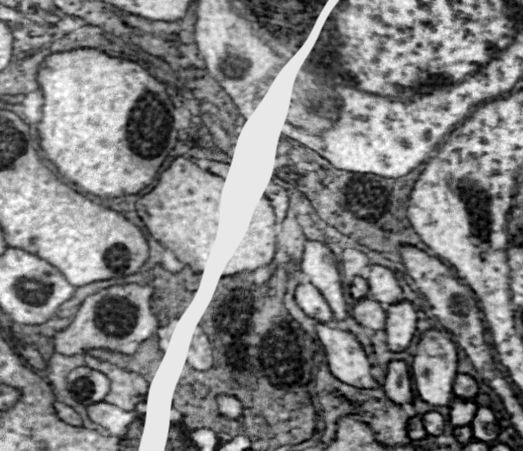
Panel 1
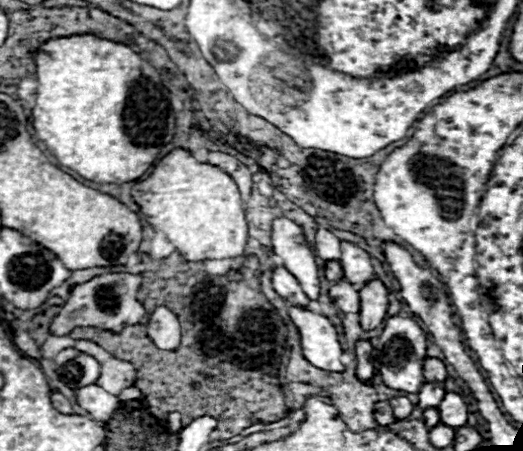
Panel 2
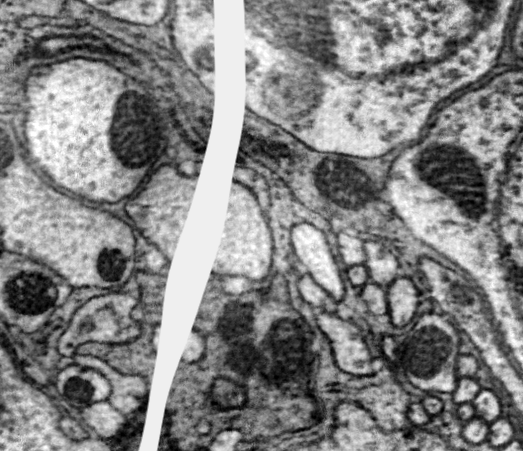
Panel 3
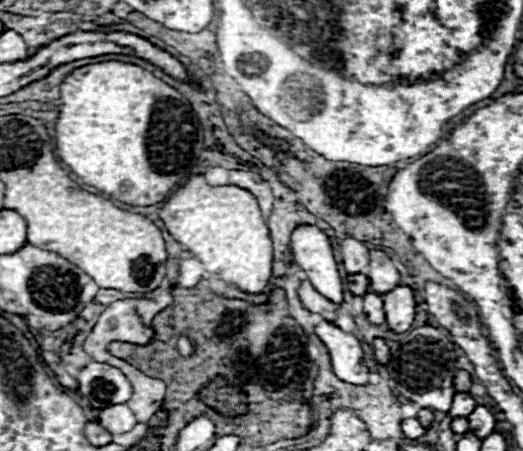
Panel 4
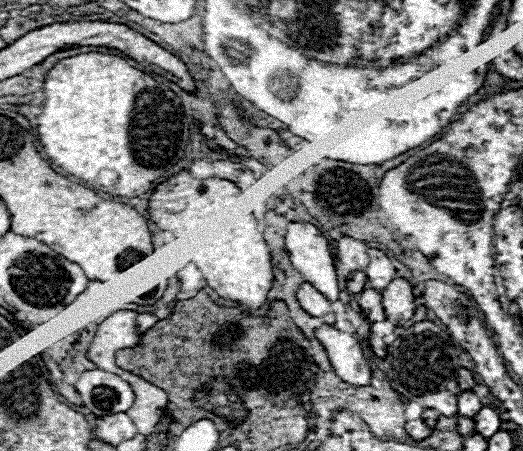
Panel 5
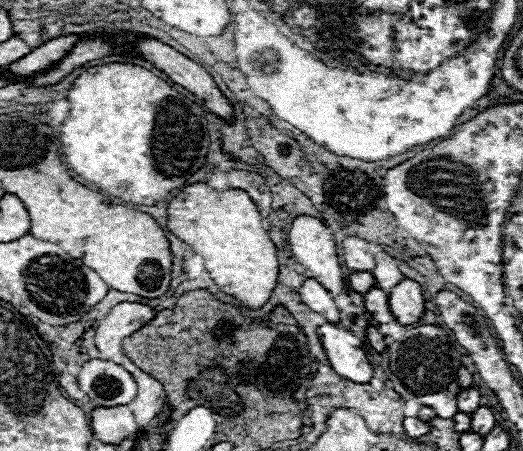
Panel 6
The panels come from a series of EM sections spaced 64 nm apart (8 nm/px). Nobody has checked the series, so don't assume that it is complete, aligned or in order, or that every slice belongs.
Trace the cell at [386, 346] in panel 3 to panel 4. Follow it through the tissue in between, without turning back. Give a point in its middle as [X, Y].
[382, 352]

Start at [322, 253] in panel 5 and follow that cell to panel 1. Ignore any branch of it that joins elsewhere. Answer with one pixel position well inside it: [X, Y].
[317, 261]

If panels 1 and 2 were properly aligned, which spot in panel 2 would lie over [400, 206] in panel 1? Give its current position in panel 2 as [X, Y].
[367, 188]

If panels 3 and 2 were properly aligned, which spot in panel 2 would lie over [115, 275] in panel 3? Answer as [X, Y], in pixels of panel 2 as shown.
[119, 259]

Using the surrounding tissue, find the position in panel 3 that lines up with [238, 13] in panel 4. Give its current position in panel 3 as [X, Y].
[198, 6]

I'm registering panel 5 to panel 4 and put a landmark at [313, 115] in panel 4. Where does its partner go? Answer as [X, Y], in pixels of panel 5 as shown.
[295, 104]

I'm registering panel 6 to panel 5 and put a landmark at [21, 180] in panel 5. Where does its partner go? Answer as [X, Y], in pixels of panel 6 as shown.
[40, 188]

